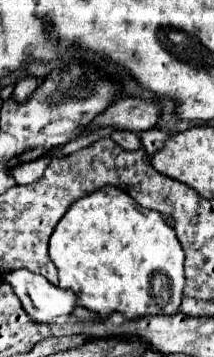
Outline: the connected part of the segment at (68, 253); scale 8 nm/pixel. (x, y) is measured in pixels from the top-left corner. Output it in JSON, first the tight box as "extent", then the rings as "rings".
{"extent":[49,185,185,319],"rings":[[[107,185],[105,189],[97,189],[77,199],[57,223],[49,241],[49,255],[59,271],[59,285],[63,289],[73,289],[79,305],[101,317],[115,311],[131,319],[145,315],[173,315],[179,311],[185,285],[185,255],[175,229],[165,223],[161,213],[141,207],[123,189]]]}

